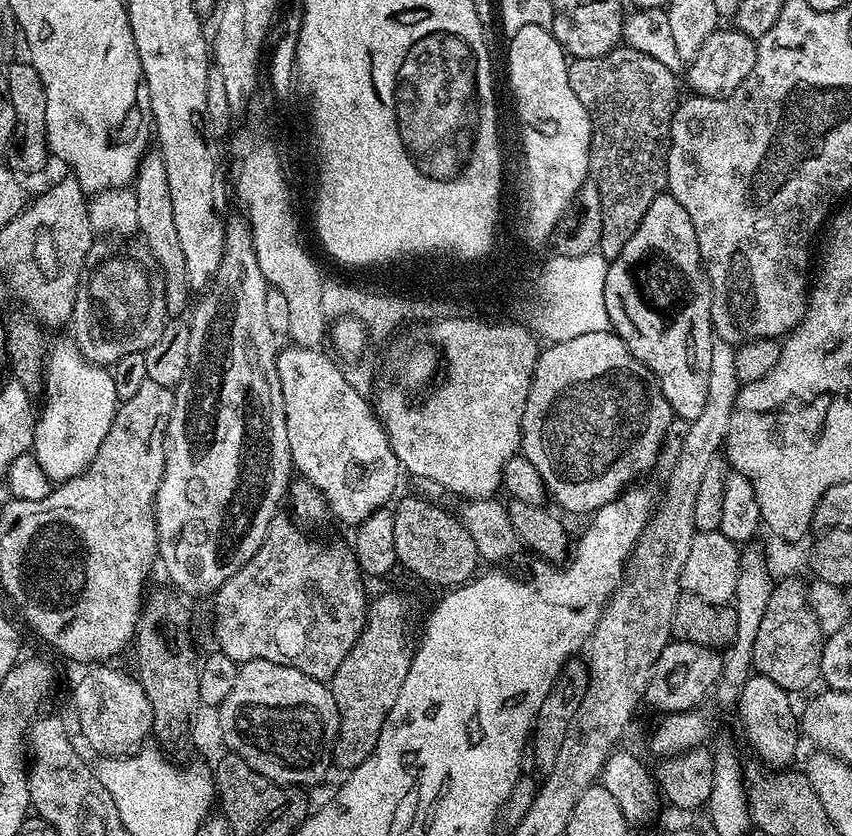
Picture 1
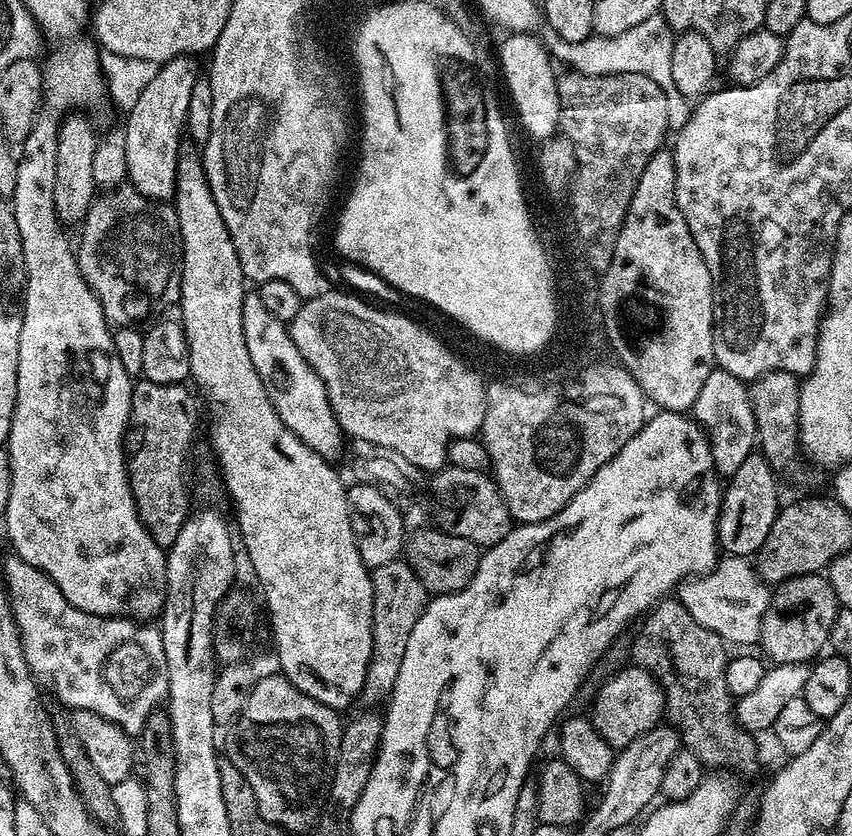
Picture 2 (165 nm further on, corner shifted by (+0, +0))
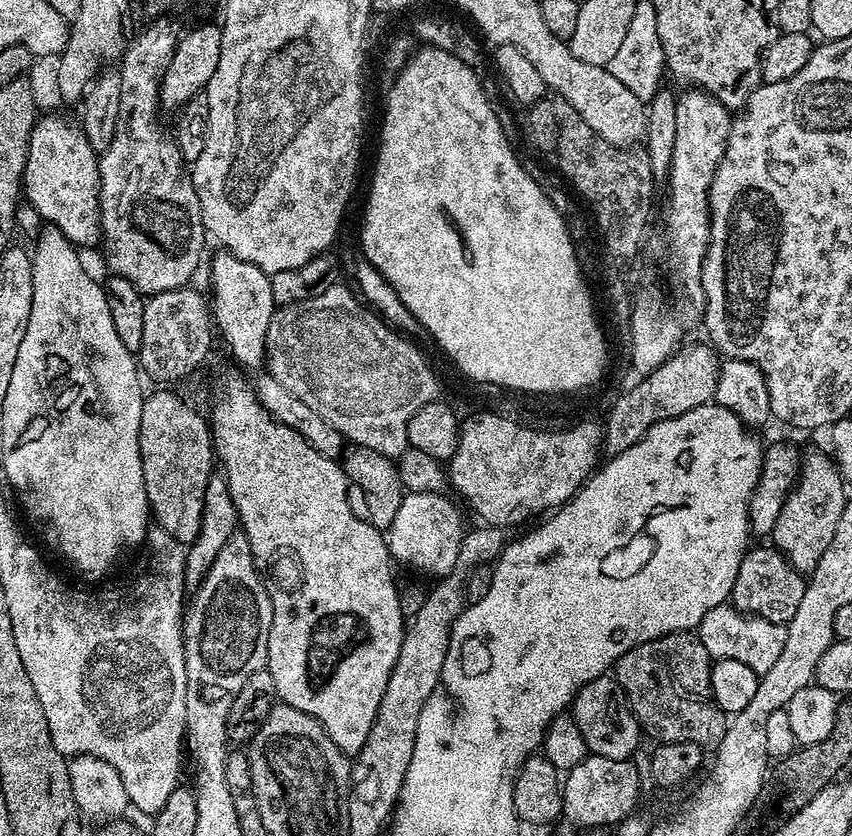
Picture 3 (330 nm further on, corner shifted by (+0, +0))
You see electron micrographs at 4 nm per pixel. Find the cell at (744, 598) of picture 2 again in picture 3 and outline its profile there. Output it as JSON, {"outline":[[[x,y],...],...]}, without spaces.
{"outline":[[[725,602],[714,606],[702,618],[698,629],[698,639],[706,646],[713,661],[733,660],[750,666],[758,674],[763,674],[778,662],[786,646],[788,629],[783,624],[771,624],[760,616],[745,614],[731,603]]]}

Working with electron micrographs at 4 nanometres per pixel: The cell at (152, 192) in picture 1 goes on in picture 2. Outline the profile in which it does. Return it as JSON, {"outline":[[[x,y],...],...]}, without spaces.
{"outline":[[[180,55],[159,65],[157,74],[142,90],[138,102],[134,103],[134,108],[126,112],[128,121],[123,121],[122,124],[126,138],[127,183],[151,200],[168,202],[176,195],[176,171],[182,151],[180,136],[182,140],[186,132],[186,106],[190,106],[190,90],[194,90],[194,82],[202,76],[202,68],[195,62],[191,55]]]}

